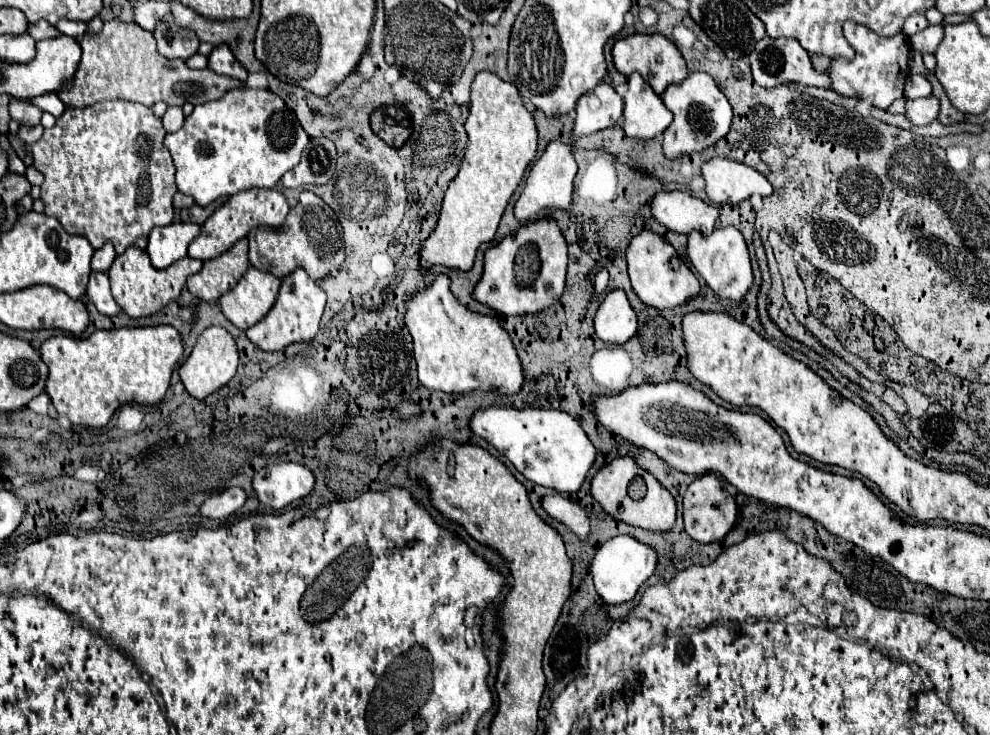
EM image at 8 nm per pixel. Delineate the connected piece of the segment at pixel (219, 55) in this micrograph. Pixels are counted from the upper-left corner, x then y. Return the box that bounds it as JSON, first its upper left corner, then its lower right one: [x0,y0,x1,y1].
[208,43,248,81]

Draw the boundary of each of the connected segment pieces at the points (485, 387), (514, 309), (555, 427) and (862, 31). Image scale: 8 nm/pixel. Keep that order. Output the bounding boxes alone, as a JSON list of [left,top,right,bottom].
[[406,275,524,395],[474,217,568,315],[470,407,596,493],[828,21,910,109]]

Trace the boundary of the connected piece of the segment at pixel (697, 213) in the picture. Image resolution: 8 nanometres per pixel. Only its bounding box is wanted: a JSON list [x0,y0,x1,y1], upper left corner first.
[650,191,718,233]

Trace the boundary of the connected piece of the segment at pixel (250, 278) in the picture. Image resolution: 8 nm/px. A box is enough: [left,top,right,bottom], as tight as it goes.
[220,267,280,331]

